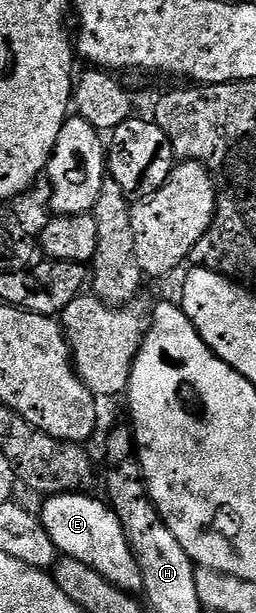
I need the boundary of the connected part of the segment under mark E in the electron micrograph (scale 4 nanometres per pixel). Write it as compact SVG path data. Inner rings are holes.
M88 492L54 493L44 498L45 506L39 512L39 520L47 535L55 543L58 554L87 563L103 579L107 579L124 593L140 594L143 590L143 575L139 563L131 551L119 519L104 500L88 497Z

